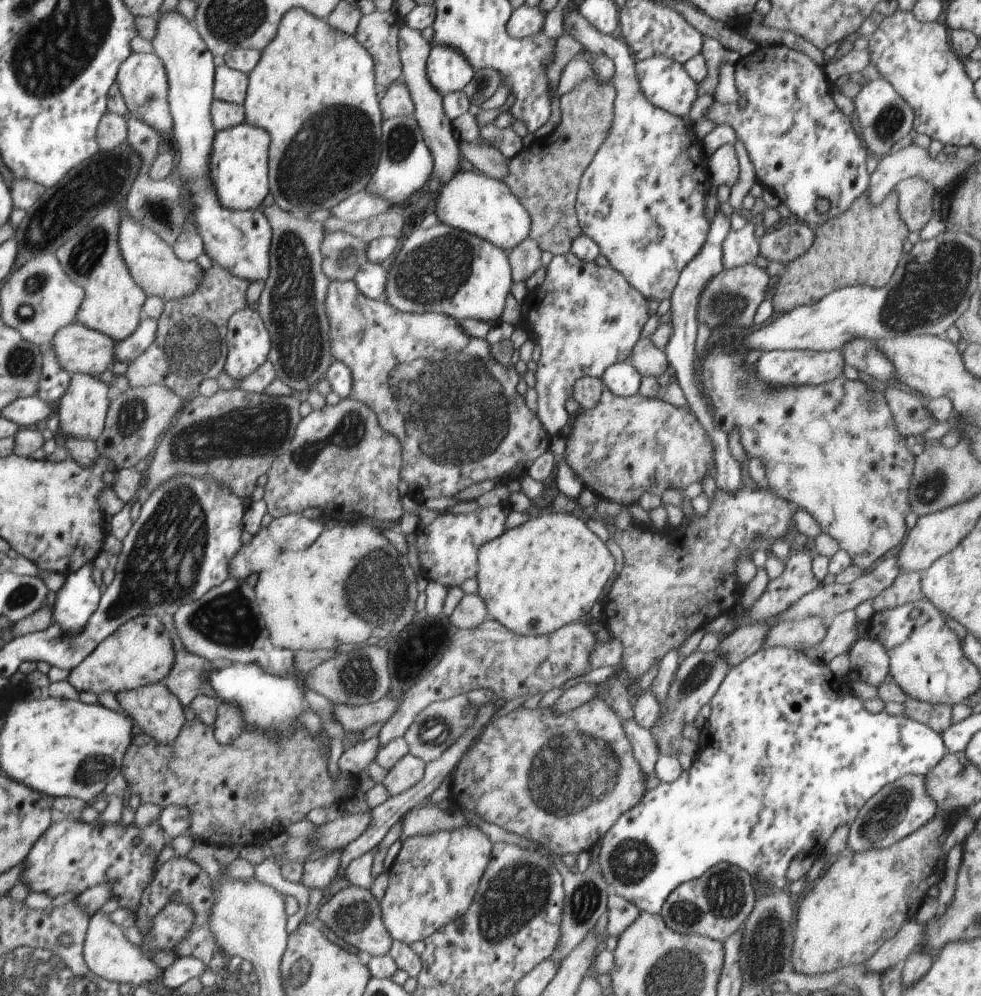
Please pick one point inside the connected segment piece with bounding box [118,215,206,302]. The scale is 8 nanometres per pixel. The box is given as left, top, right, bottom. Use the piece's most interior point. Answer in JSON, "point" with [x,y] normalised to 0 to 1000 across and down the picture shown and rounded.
{"point":[157,266]}

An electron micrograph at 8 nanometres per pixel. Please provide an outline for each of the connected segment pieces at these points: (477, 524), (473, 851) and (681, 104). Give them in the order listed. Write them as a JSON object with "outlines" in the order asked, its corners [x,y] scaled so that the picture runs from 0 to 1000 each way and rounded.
{"outlines":[[[[516,506],[491,509],[485,514],[455,516],[442,525],[425,530],[424,550],[430,564],[429,577],[436,583],[444,583],[456,591],[470,588],[475,582],[486,577],[486,558],[489,549],[508,540],[515,533],[515,522],[520,516]]],[[[486,828],[471,829],[465,833],[446,833],[438,839],[420,839],[412,843],[397,871],[396,891],[388,905],[389,924],[401,944],[417,949],[426,944],[432,945],[461,924],[469,922],[481,908],[502,855],[503,845]]],[[[677,55],[657,56],[648,61],[649,76],[656,95],[667,106],[698,117],[710,94],[710,83],[691,64]]]]}

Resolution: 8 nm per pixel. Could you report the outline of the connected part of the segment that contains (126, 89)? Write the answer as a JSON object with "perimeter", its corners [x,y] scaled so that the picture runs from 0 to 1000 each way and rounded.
{"perimeter":[[[137,52],[124,63],[120,72],[120,86],[128,101],[130,111],[137,116],[155,126],[155,129],[175,144],[175,117],[172,105],[171,72],[167,72],[165,59],[159,53],[141,54]]]}

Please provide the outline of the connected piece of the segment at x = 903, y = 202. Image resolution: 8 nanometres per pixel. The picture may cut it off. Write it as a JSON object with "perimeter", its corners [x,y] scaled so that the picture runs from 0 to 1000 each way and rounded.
{"perimeter":[[[929,178],[917,183],[912,189],[915,193],[915,213],[926,231],[930,233],[938,233],[948,219],[950,219],[950,197],[954,195],[954,189],[948,183],[940,181],[937,178]]]}

